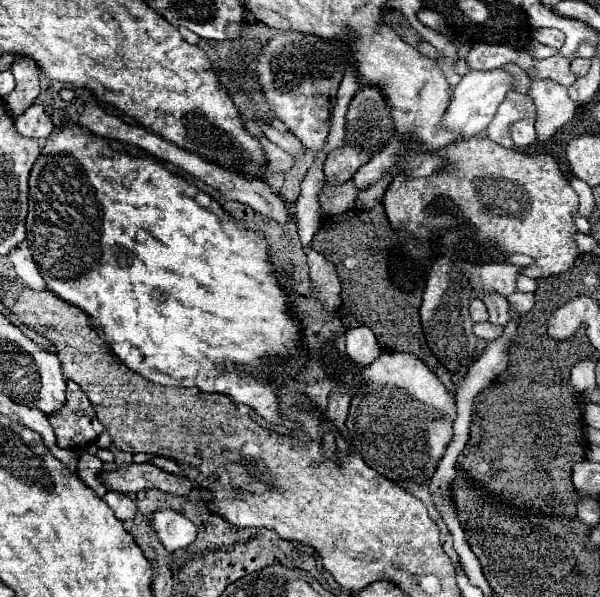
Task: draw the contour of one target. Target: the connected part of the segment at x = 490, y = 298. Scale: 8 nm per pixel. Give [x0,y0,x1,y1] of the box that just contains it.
[477,292,511,326]

